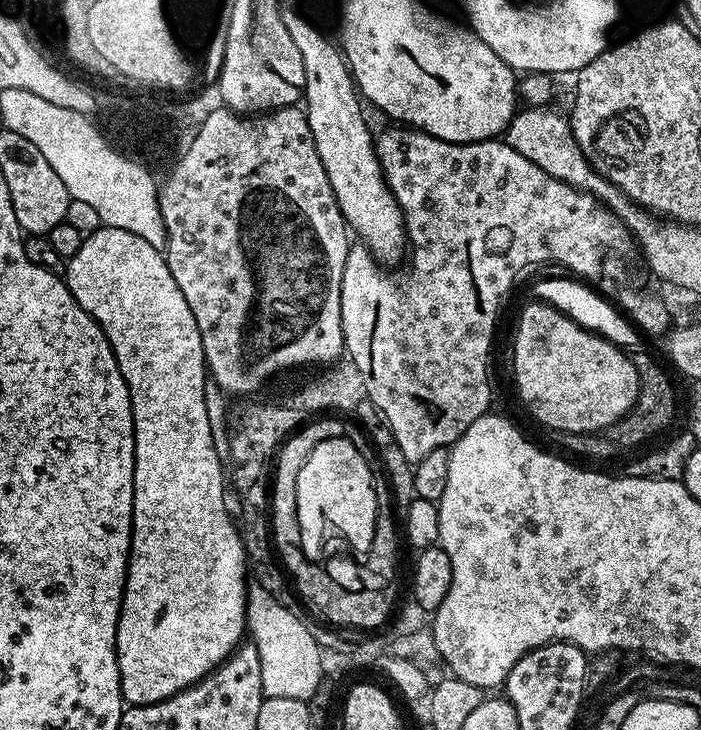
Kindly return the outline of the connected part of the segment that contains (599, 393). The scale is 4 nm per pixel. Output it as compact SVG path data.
M539 302L531 303L520 312L520 321L516 324L516 341L512 344L512 372L516 375L516 388L520 391L521 402L532 411L534 419L541 420L548 428L557 428L558 431L564 432L563 434L600 434L611 429L613 424L618 423L623 416L627 416L640 393L640 372L632 365L631 355L625 349L605 340L603 336L587 332L585 328L578 326L578 322L574 322L557 308Z

